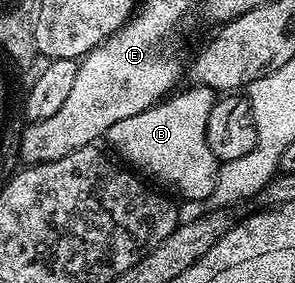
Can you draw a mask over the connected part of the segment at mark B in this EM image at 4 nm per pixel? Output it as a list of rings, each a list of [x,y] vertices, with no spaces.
[[[188,85],[180,99],[172,98],[165,98],[155,107],[110,125],[106,142],[129,168],[149,180],[157,179],[161,188],[169,187],[164,189],[189,195],[192,201],[206,201],[210,193],[214,193],[218,170],[218,161],[214,153],[210,153],[210,145],[206,145],[206,121],[210,121],[210,109],[218,95],[208,87]]]

